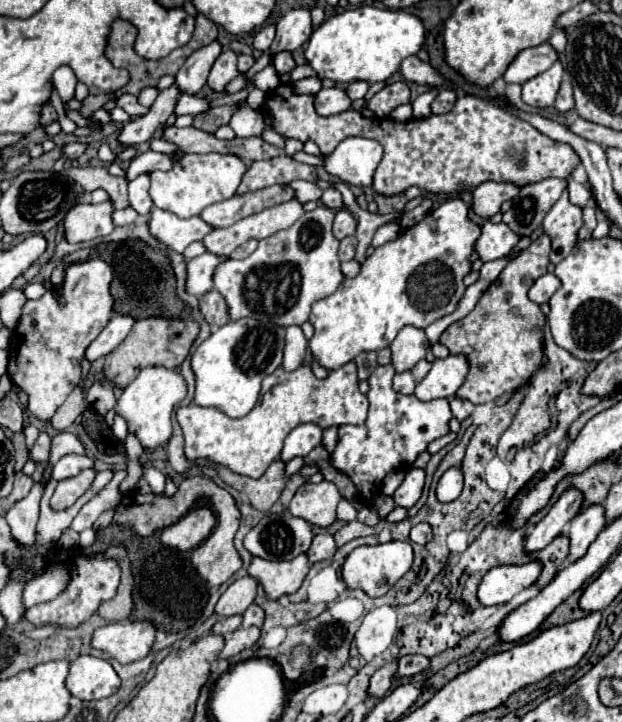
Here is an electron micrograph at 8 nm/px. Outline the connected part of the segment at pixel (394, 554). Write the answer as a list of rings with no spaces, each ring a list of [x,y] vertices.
[[[392,540],[376,546],[360,546],[342,564],[342,580],[348,588],[360,588],[368,596],[384,596],[412,566],[412,546],[410,542]]]

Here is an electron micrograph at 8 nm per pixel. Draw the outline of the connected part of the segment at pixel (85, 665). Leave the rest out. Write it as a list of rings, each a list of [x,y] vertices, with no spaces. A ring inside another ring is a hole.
[[[80,656],[70,664],[70,674],[66,678],[66,688],[72,696],[80,700],[102,700],[114,694],[120,686],[120,678],[114,668],[92,656]]]

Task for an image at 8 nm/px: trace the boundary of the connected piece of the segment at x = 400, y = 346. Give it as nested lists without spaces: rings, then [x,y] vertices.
[[[414,326],[402,328],[394,338],[394,342],[390,344],[392,366],[396,368],[396,372],[410,370],[418,360],[426,356],[428,346],[430,342],[422,328],[414,328]]]

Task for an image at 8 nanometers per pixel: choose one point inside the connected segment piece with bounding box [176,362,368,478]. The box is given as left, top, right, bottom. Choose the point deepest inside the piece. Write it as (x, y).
(247, 445)

